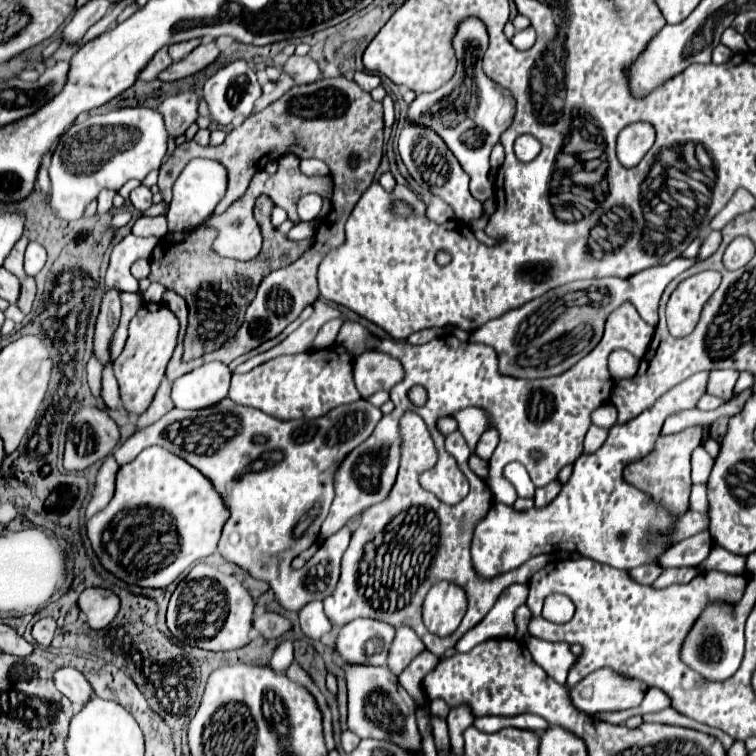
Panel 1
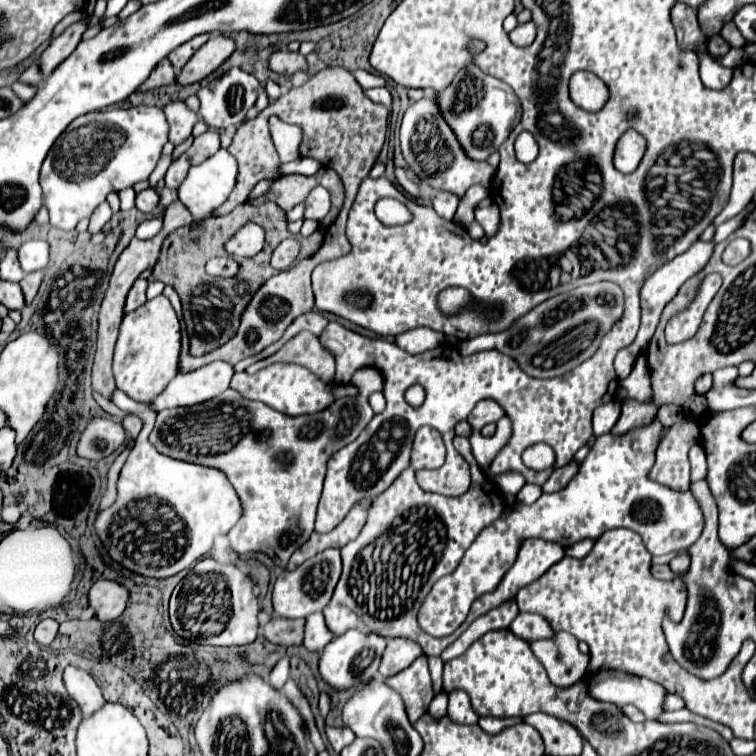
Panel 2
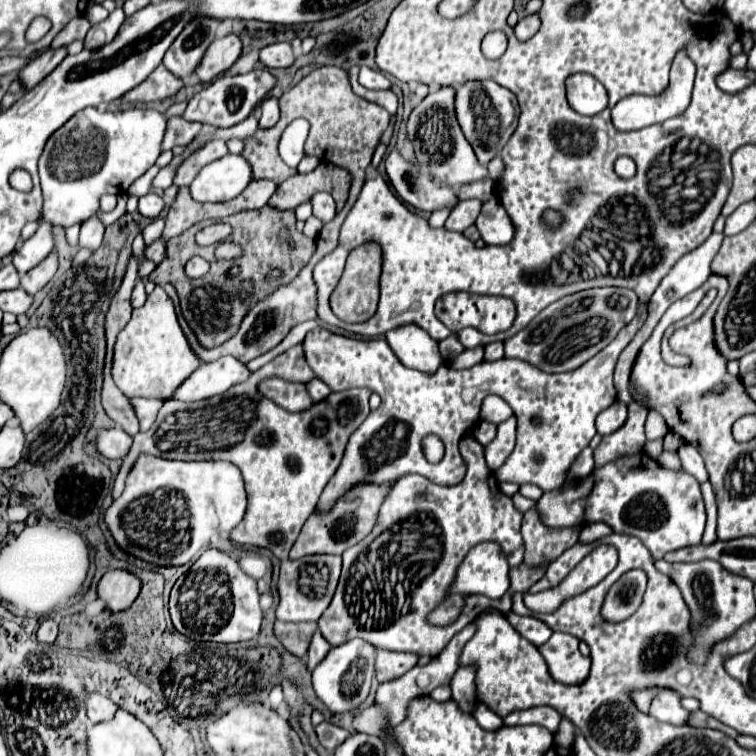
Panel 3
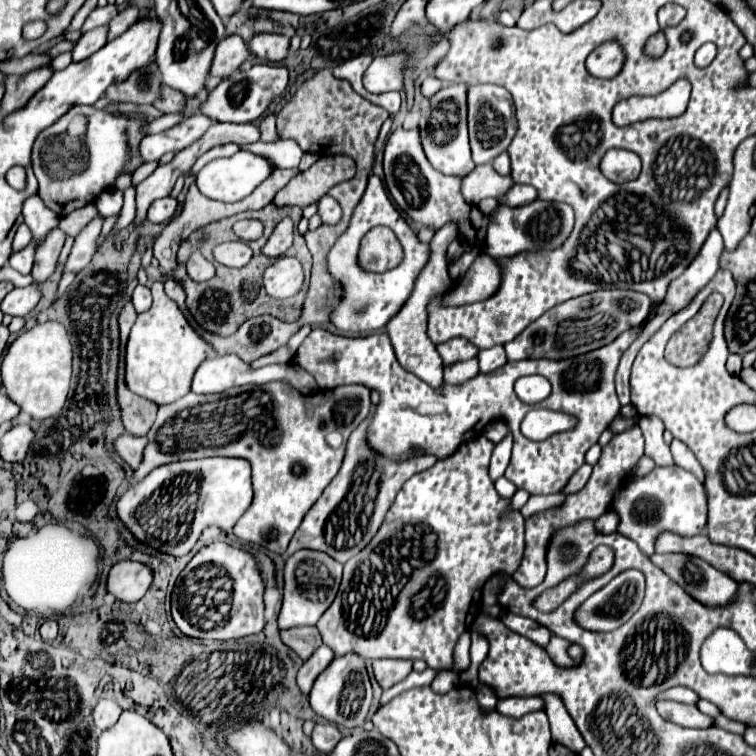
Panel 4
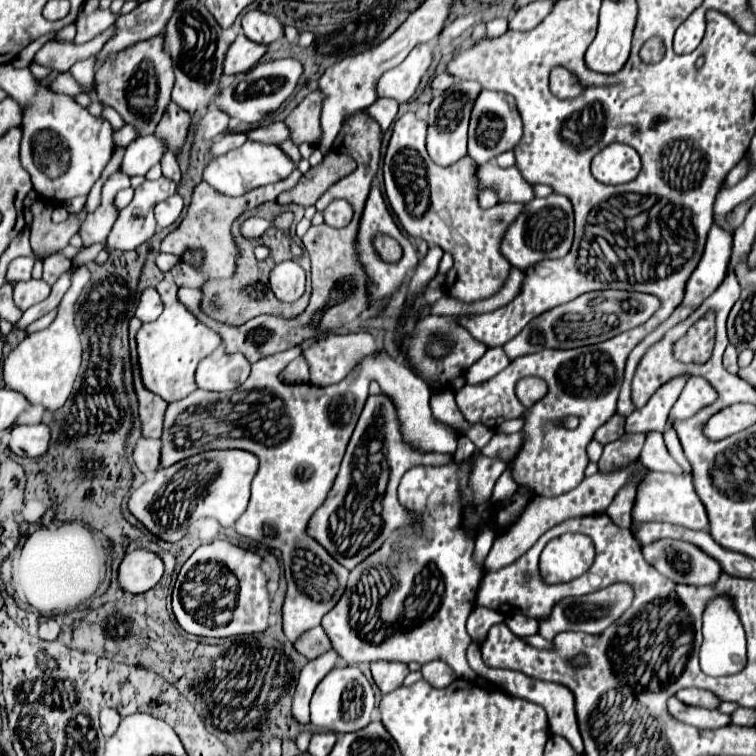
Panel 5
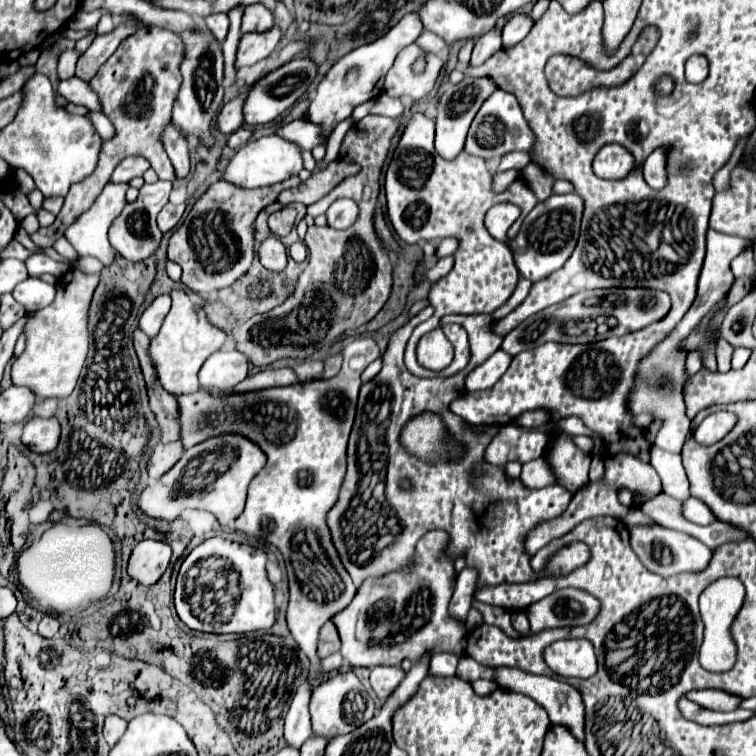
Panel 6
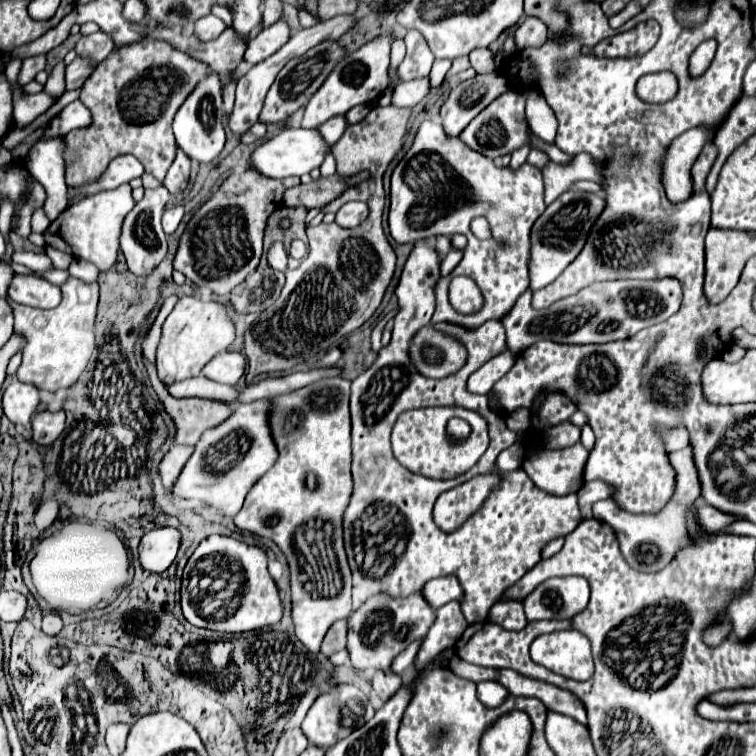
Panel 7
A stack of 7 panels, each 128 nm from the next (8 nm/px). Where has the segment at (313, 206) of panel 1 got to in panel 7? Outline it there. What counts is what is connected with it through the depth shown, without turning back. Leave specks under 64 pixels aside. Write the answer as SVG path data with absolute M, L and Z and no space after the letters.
M348 202L338 210L336 222L342 228L354 228L354 226L360 226L368 218L368 214L370 214L370 208L364 202Z

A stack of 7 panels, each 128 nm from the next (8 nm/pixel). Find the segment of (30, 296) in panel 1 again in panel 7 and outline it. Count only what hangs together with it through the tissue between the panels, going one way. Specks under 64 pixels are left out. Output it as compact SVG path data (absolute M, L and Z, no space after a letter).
M144 38L138 44L112 52L82 86L80 102L90 110L92 124L72 130L64 138L66 184L80 186L96 180L104 166L120 154L136 156L144 172L162 182L178 150L172 132L174 114L208 74L208 64L172 48L168 42Z

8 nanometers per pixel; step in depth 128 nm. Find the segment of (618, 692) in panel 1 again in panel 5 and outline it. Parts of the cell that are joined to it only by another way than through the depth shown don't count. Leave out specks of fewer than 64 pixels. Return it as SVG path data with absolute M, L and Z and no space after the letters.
M670 698L668 700L668 712L678 718L680 722L686 722L690 726L696 728L720 728L720 726L728 726L730 724L730 714L724 714L720 710L706 710L706 708L698 708L698 706L688 706L684 702L680 702L678 698Z

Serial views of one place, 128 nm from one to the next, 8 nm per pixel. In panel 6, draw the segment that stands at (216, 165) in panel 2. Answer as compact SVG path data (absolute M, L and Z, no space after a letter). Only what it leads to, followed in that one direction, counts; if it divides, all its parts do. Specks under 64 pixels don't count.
M272 134L272 136L264 136L264 138L258 138L254 142L248 142L246 146L242 146L230 160L230 164L224 172L224 180L232 182L236 186L242 186L242 188L260 188L260 186L278 184L282 180L298 176L298 172L302 168L304 168L302 148L296 142L290 142L278 134Z

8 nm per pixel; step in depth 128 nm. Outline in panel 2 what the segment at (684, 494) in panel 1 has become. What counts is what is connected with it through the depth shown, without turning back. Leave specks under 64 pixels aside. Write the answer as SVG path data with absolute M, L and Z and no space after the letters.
M692 416L682 418L676 422L666 438L658 444L656 450L656 464L650 472L652 480L676 488L688 490L690 486L690 462L688 450L692 444L698 442L698 424Z

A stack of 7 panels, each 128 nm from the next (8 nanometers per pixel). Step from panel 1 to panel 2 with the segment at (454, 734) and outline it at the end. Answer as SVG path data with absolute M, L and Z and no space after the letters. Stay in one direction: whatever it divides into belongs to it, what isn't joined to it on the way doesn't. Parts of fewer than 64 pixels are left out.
M452 690L448 695L447 715L460 724L476 724L478 720L476 712L472 710L470 696L464 690Z

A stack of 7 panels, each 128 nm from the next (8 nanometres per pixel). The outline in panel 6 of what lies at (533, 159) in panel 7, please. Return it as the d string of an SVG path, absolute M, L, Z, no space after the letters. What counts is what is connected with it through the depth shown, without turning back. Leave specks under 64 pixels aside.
M510 152L502 158L500 162L500 170L508 170L508 168L518 168L522 170L524 166L530 164L530 154L528 152Z

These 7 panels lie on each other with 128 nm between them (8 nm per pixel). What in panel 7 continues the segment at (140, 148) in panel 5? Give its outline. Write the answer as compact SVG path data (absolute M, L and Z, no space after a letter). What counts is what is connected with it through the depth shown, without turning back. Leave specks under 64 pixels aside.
M130 154L118 156L112 160L112 164L108 164L104 174L100 178L96 178L94 182L88 182L80 188L68 188L68 200L74 200L76 196L86 198L86 196L92 196L92 194L102 192L102 190L114 190L124 182L140 178L142 172L144 172L144 168L142 168L140 160L136 160Z

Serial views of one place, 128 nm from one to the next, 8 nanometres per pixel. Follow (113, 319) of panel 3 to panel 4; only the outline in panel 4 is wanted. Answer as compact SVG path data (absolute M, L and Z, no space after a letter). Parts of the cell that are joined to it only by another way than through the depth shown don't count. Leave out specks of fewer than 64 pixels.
M128 302L120 314L120 338L122 342L128 340L128 334L130 334L130 326L134 325L138 314L134 309L134 306Z

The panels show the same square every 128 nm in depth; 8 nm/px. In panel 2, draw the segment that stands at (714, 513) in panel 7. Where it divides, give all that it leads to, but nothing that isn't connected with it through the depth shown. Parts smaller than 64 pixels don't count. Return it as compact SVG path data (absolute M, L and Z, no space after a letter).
M652 420L648 428L638 428L628 436L604 434L596 438L590 454L566 488L542 494L530 506L508 506L500 520L480 532L455 571L434 584L418 614L420 628L436 638L452 634L466 620L476 596L498 588L516 560L520 542L526 538L542 538L568 548L584 538L600 538L612 528L630 528L642 536L652 556L688 550L704 530L704 514L690 490L680 492L650 480L660 432L662 424Z

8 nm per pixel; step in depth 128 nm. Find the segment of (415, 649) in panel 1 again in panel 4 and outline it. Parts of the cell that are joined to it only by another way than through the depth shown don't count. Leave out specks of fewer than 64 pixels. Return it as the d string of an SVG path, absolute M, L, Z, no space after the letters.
M374 660L372 664L376 682L386 690L400 680L404 680L412 672L412 662L410 660Z

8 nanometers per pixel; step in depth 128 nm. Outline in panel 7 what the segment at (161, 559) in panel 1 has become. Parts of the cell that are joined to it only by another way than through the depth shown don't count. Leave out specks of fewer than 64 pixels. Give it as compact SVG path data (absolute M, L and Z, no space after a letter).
M262 398L250 404L240 404L224 424L212 428L212 432L206 432L198 440L192 458L180 474L180 480L174 484L174 494L202 500L234 518L240 512L250 488L274 466L278 458L278 450L272 440L272 428L268 426L272 406L270 400L272 398Z

